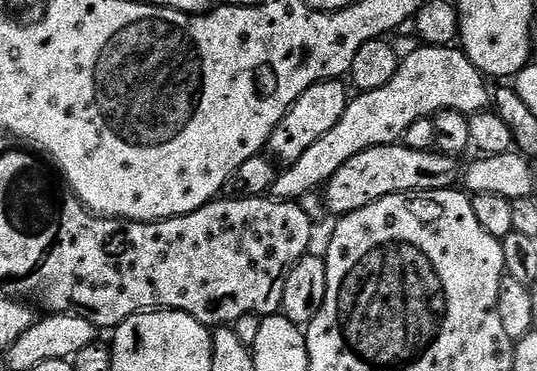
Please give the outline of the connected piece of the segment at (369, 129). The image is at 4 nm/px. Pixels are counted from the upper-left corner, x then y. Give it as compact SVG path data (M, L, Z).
M422 44L409 58L402 60L395 79L387 87L370 93L358 92L349 102L343 119L315 147L309 147L294 165L282 168L271 193L283 201L297 201L312 189L320 190L347 163L363 151L380 145L396 145L412 125L429 119L445 109L463 114L480 113L491 105L491 93L485 90L486 78L457 47Z

